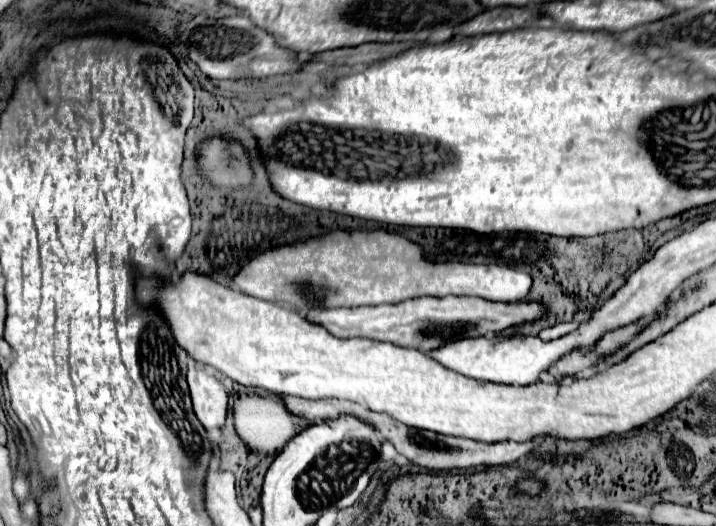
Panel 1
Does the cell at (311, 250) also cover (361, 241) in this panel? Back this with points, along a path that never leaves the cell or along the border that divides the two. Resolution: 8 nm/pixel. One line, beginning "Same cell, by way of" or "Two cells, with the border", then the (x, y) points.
Same cell, by way of (336, 245)

